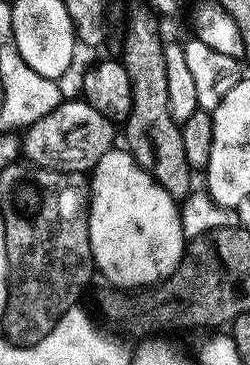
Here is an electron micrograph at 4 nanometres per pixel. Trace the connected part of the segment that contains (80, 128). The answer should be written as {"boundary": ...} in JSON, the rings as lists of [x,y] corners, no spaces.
{"boundary":[[[66,99],[51,114],[39,118],[20,137],[20,151],[32,167],[47,172],[92,173],[98,162],[114,147],[114,121],[108,120],[88,100]]]}

